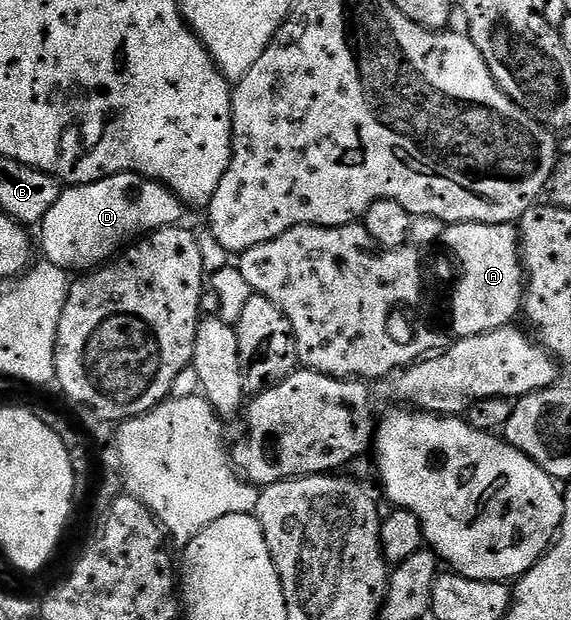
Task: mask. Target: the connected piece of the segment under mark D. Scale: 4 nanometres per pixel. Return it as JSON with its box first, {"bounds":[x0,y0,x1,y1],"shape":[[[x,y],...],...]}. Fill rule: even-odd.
{"bounds":[41,171,185,273],"shape":[[[128,171],[113,177],[105,177],[96,183],[68,186],[60,190],[53,209],[49,209],[41,224],[43,251],[47,254],[44,255],[46,262],[62,267],[68,273],[86,273],[106,264],[120,248],[130,244],[136,237],[162,227],[176,226],[182,220],[179,218],[182,217],[183,211],[185,212],[184,204],[179,202],[178,197],[165,184]]]}

